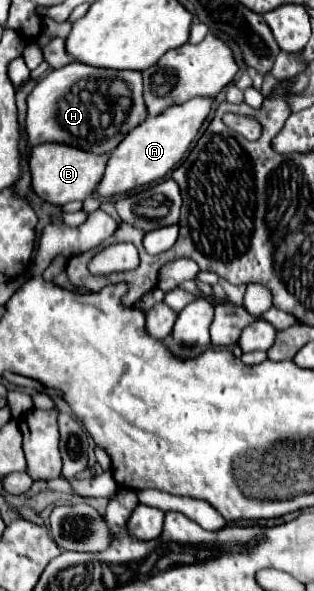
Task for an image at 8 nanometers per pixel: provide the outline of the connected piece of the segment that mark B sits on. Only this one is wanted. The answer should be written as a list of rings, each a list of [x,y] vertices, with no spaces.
[[[46,142],[46,144],[34,146],[30,154],[32,186],[42,200],[52,202],[56,206],[62,206],[74,200],[84,200],[96,190],[98,182],[102,180],[108,158],[110,154],[92,154],[60,142]]]

